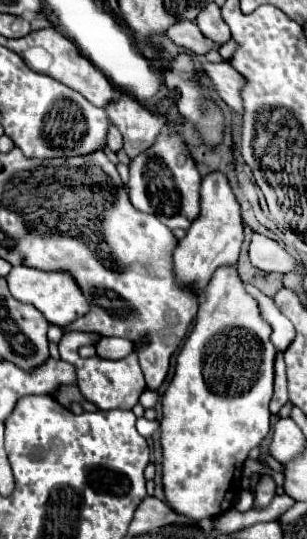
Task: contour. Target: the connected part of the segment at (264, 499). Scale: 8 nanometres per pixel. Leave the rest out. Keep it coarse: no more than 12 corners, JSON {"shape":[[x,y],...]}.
{"shape":[[261,476],[255,506],[265,508],[275,496],[275,482]]}

